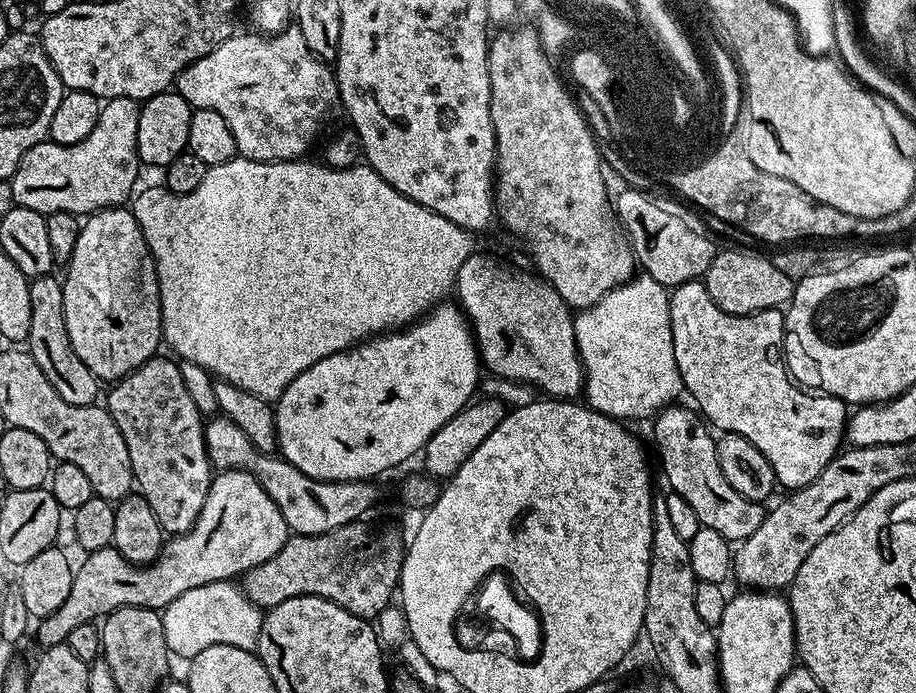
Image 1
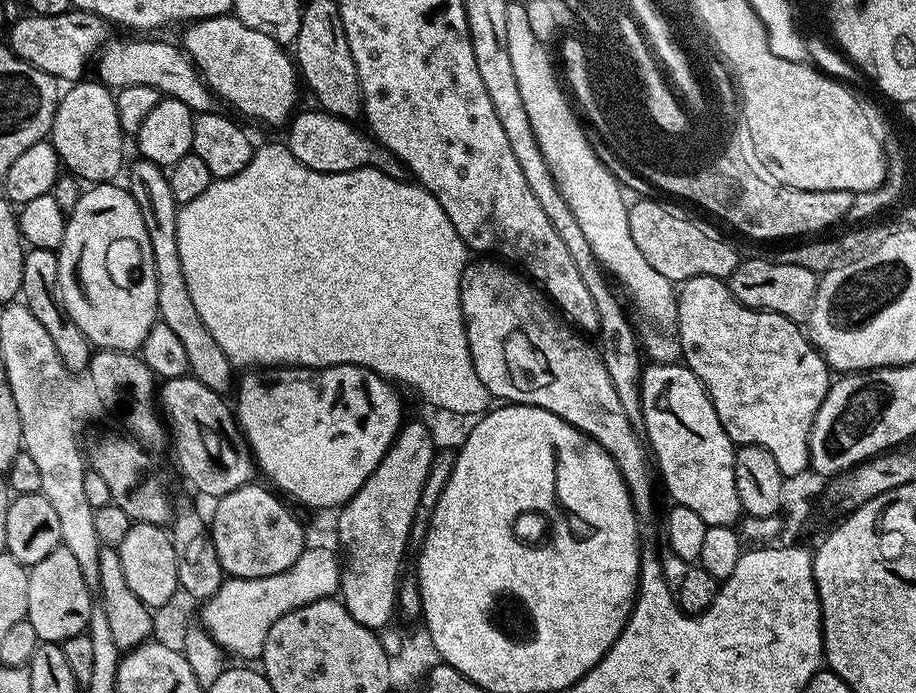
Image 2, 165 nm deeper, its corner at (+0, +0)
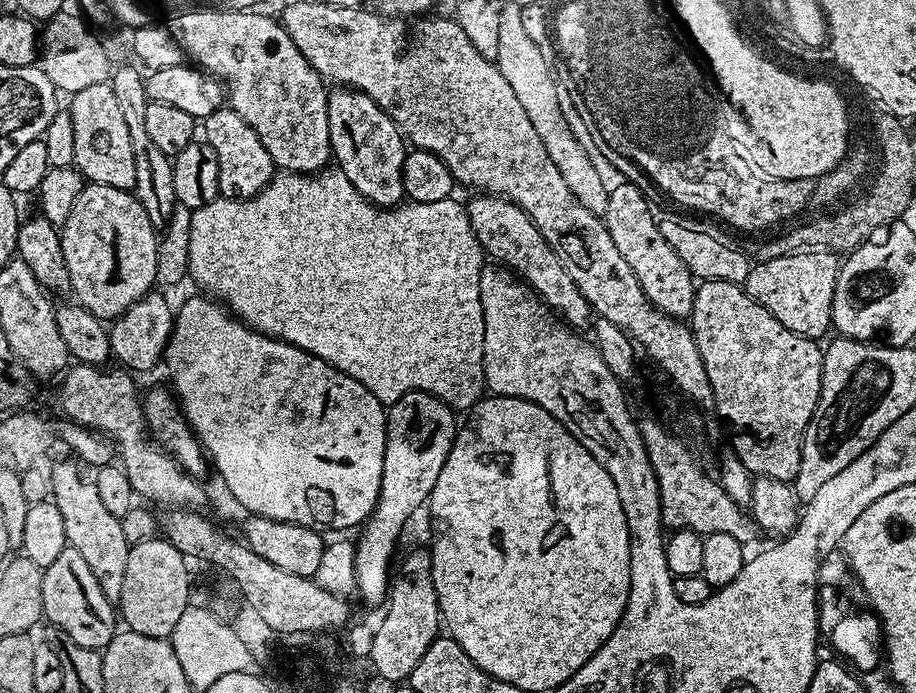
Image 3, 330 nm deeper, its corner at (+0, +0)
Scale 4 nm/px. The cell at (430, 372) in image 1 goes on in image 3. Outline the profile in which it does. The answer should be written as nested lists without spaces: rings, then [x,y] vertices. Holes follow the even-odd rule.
[[[196,294],[200,296],[192,296],[185,302],[174,316],[174,327],[172,330],[172,337],[168,340],[168,345],[164,351],[164,358],[162,361],[163,367],[168,367],[168,376],[172,379],[171,387],[174,389],[176,400],[182,405],[184,417],[190,422],[191,429],[199,437],[200,444],[207,453],[207,459],[214,462],[214,472],[224,479],[224,484],[228,487],[228,492],[245,508],[245,513],[254,516],[265,516],[271,520],[281,520],[282,522],[290,522],[291,524],[301,524],[307,528],[315,528],[317,530],[325,530],[324,528],[353,528],[359,529],[364,521],[372,515],[372,511],[376,508],[376,500],[380,496],[380,483],[382,482],[382,466],[384,465],[384,455],[386,454],[386,430],[388,429],[388,422],[386,419],[385,405],[378,402],[378,398],[374,398],[374,394],[370,394],[370,390],[366,390],[366,386],[362,386],[362,382],[358,382],[354,378],[350,378],[346,374],[342,374],[334,366],[330,366],[326,362],[322,362],[322,358],[318,358],[314,354],[310,354],[306,350],[294,347],[293,344],[287,344],[281,340],[276,340],[272,336],[267,336],[261,332],[256,332],[253,328],[243,324],[241,320],[237,320],[223,304],[217,302],[215,299],[209,298],[204,294]]]

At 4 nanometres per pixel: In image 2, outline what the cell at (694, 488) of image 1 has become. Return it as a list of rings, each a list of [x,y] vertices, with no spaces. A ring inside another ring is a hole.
[[[652,362],[640,373],[640,401],[644,419],[642,432],[654,457],[659,479],[660,476],[664,479],[664,488],[673,496],[672,500],[677,505],[694,510],[708,526],[733,527],[742,516],[738,486],[734,486],[734,458],[737,445],[733,444],[726,434],[702,382],[683,363]]]

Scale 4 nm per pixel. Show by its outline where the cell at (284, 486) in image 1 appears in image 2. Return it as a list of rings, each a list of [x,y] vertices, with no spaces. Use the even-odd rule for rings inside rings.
[[[189,374],[163,381],[158,398],[176,464],[200,493],[217,500],[243,484],[253,483],[252,475],[257,475],[258,469],[252,449],[221,393],[210,390]]]

